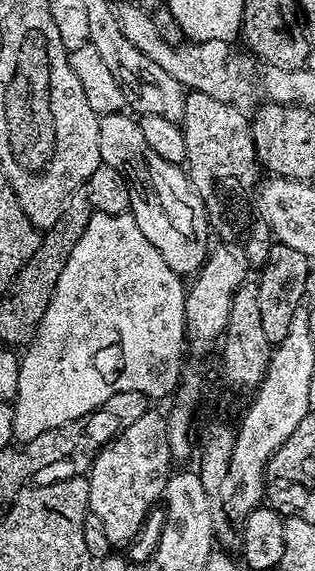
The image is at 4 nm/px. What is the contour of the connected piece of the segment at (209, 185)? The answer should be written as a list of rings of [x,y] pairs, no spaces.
[[[195,90],[189,91],[186,96],[186,103],[184,104],[184,116],[180,123],[182,131],[184,132],[184,144],[186,145],[186,161],[184,163],[185,169],[190,176],[190,182],[196,188],[196,192],[200,196],[200,200],[204,200],[206,205],[206,215],[210,217],[210,224],[215,235],[218,234],[219,239],[234,240],[241,230],[246,230],[250,226],[250,206],[252,210],[252,203],[256,198],[256,187],[259,185],[260,177],[258,178],[258,170],[260,171],[260,163],[258,160],[258,153],[254,147],[254,131],[252,129],[252,122],[249,117],[245,118],[244,115],[238,111],[239,107],[233,102],[225,102],[224,100],[216,100],[213,96],[204,96],[204,92],[196,92]]]

